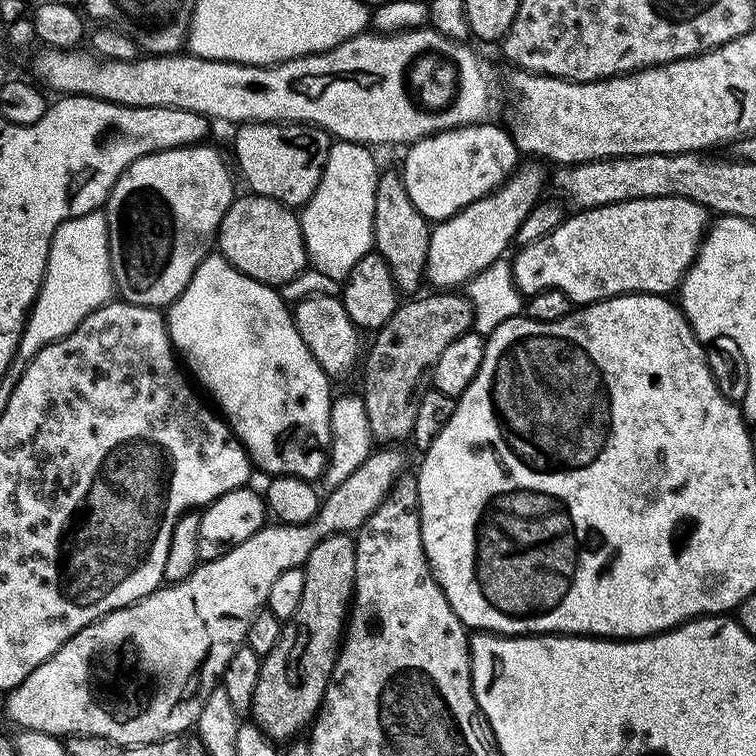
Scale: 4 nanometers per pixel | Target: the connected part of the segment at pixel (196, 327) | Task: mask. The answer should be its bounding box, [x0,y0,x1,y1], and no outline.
[166,254,334,482]

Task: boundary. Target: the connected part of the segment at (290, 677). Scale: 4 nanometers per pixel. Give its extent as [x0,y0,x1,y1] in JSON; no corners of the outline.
[250,532,356,742]

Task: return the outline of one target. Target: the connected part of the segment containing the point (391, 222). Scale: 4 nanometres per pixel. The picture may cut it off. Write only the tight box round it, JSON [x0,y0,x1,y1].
[372,171,430,294]

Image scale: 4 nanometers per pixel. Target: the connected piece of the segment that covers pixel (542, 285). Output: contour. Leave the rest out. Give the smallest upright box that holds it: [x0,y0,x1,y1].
[510,198,710,305]

